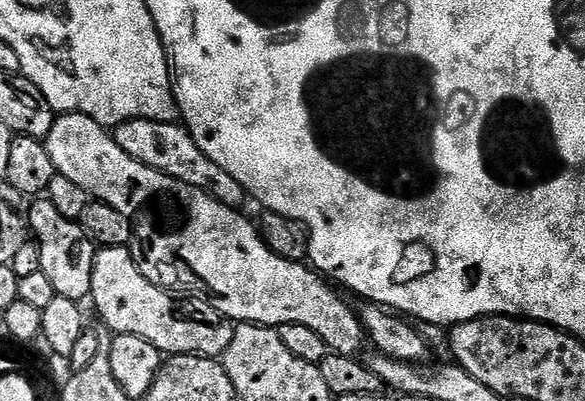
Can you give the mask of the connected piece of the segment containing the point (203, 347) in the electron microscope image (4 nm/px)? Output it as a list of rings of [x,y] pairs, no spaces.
[[[103,246],[95,253],[90,298],[107,331],[140,336],[166,356],[198,354],[201,358],[217,359],[232,344],[236,326],[231,319],[204,300],[175,296],[152,284],[134,263],[133,253],[124,246]]]

